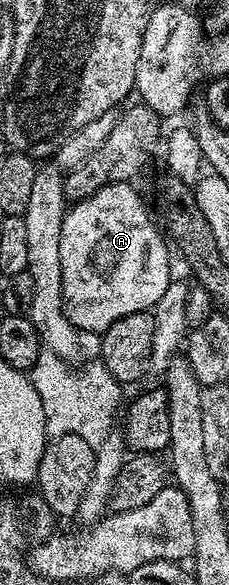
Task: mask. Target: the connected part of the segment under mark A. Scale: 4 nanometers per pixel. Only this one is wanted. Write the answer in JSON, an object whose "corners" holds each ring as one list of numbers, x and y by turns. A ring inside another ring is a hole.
{"corners":[[128,181,100,187,82,201,73,202,67,208,66,218,60,227,60,271,64,283,66,314,74,328,83,334,101,335,124,315,153,310,160,295,164,295,170,286,171,250,167,238,160,232,159,226,158,229,154,226,141,195,134,187]]}

